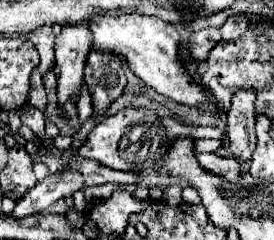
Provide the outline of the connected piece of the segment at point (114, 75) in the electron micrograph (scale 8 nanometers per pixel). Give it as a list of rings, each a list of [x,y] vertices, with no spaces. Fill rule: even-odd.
[[[92,50],[86,62],[84,76],[92,96],[94,112],[98,114],[104,114],[104,110],[122,94],[126,86],[122,60],[120,56],[112,56],[110,52]]]

